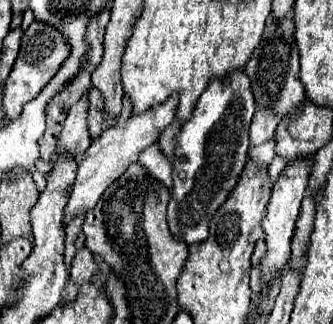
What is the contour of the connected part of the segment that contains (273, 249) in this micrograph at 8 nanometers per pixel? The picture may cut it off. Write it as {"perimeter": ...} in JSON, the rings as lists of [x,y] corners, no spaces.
{"perimeter":[[[305,159],[305,163],[293,163],[293,167],[285,167],[277,179],[277,183],[271,189],[271,199],[267,205],[267,215],[263,217],[261,225],[265,229],[265,243],[267,243],[267,253],[263,255],[259,269],[261,269],[261,295],[269,289],[269,283],[273,283],[285,269],[285,265],[289,263],[289,255],[291,255],[291,239],[295,233],[295,221],[299,217],[299,209],[301,209],[301,201],[305,197],[305,187],[307,187],[307,179],[309,179],[309,163],[313,163],[313,159]]]}

